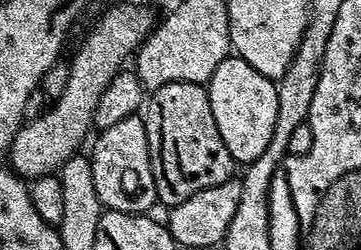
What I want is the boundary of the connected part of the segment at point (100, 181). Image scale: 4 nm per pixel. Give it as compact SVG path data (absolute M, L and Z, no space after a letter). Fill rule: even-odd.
M136 114L121 118L121 122L102 129L98 135L94 137L95 145L89 151L89 159L102 207L112 212L150 213L151 207L156 207L157 197L143 116Z

